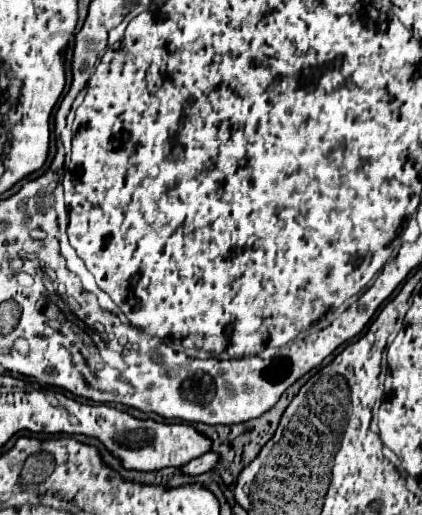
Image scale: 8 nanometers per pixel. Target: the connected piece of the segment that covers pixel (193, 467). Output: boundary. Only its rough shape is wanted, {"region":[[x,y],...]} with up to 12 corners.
{"region":[[209,451],[189,461],[185,473],[197,476],[217,467],[217,453]]}

